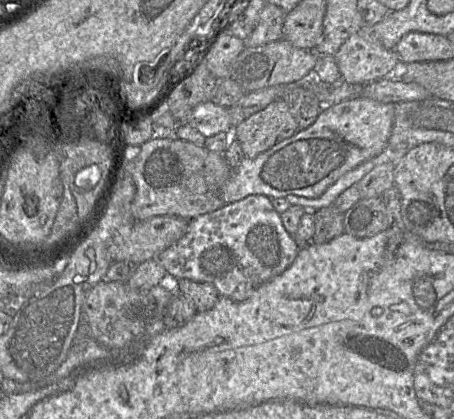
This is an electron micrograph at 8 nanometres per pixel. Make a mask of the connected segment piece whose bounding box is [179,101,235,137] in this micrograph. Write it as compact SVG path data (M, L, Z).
M211 101L203 102L195 106L188 117L184 120L184 123L179 124L187 124L191 126L192 128L202 133L204 137L209 137L220 132L228 132L231 136L233 128L235 128L231 125L231 118L228 112L228 108L218 106Z

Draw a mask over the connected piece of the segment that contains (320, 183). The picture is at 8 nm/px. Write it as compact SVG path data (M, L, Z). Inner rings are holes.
M359 96L324 107L315 122L306 129L276 143L255 158L244 157L237 166L232 167L229 179L223 186L222 200L225 204L230 204L251 194L268 198L286 197L291 194L306 198L321 196L345 172L384 150L393 128L394 104Z

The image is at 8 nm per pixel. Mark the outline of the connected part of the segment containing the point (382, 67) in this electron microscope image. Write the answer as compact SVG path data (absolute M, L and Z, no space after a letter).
M366 24L341 45L334 58L341 79L361 85L389 77L399 62L396 52L385 48Z

